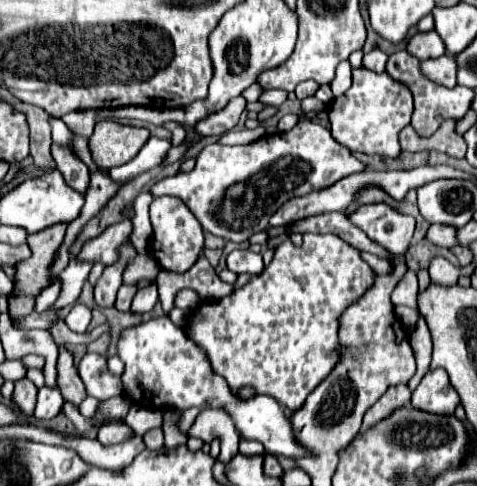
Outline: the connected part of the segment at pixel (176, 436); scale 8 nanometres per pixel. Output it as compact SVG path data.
M171 409L163 411L163 431L165 431L165 447L167 449L175 449L175 447L187 443L187 437L179 429L175 429L177 425L173 425L173 417L177 417L175 413L177 411L171 411Z

